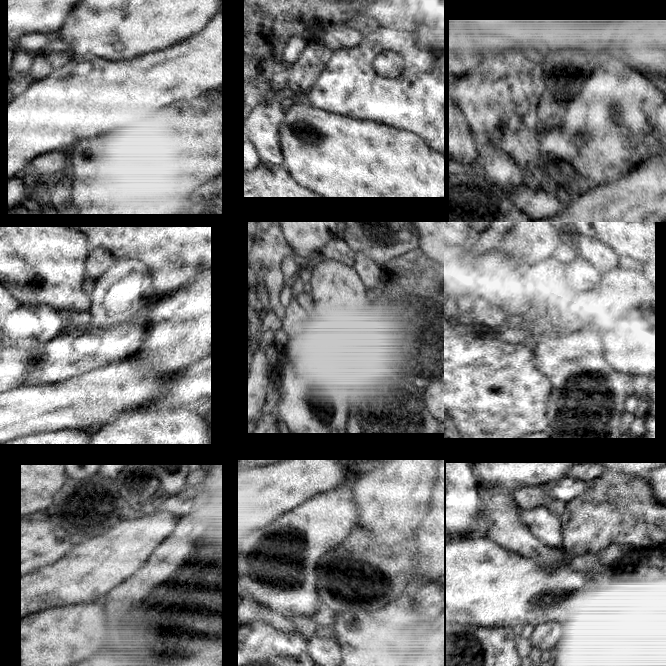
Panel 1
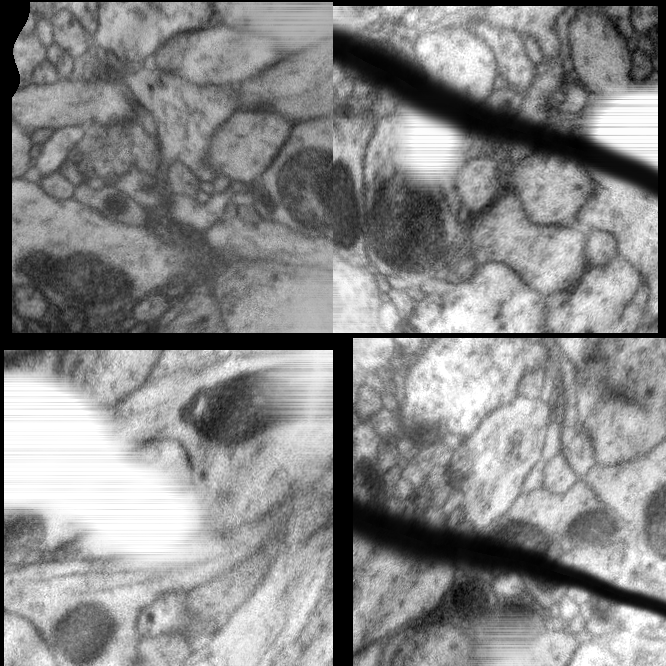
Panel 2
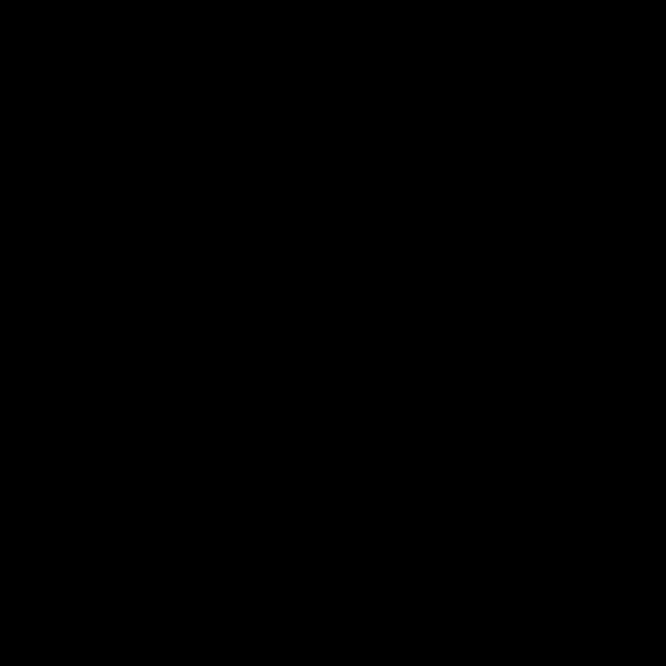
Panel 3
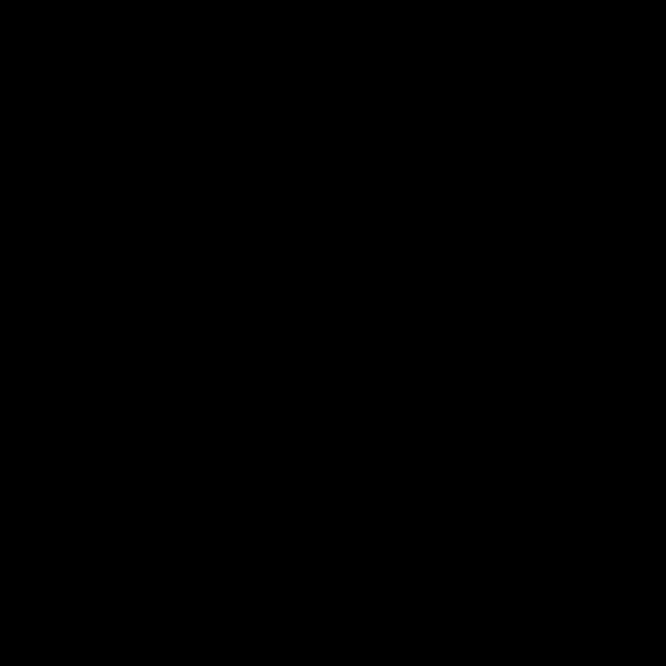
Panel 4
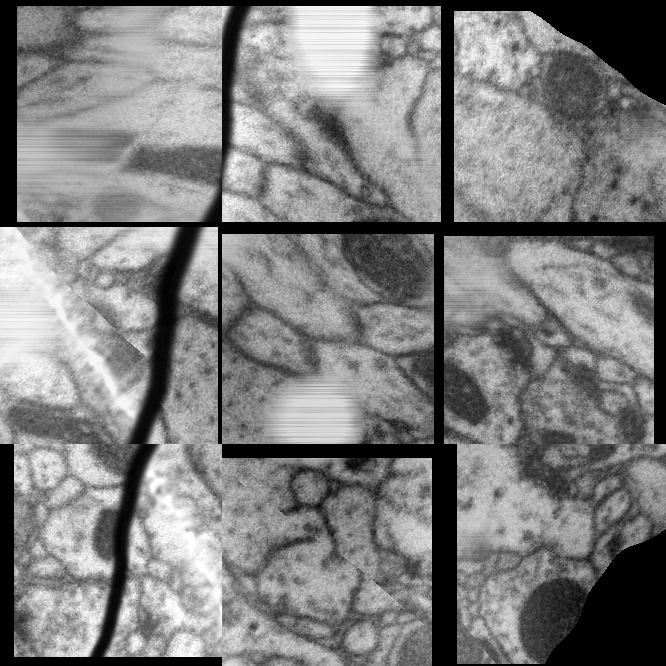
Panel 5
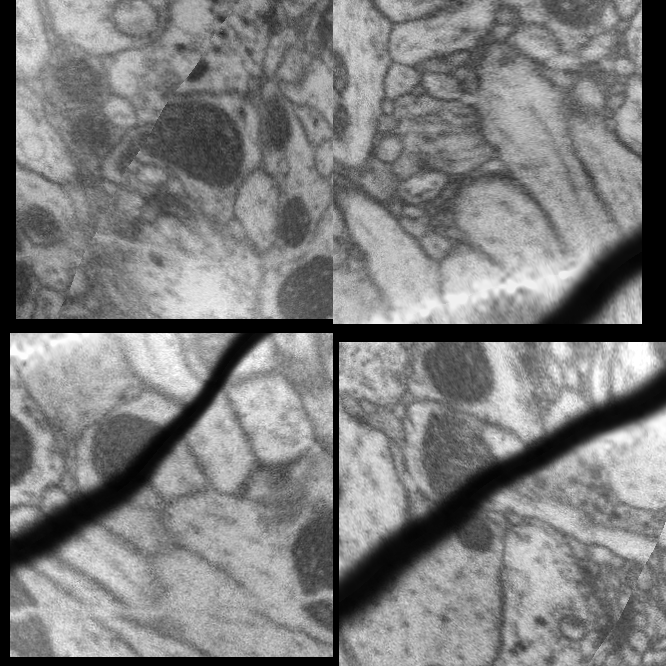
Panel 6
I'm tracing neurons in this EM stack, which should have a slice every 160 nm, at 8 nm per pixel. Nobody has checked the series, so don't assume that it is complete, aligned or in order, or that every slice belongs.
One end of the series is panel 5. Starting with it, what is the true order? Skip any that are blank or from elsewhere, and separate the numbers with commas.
5, 2, 6, 1

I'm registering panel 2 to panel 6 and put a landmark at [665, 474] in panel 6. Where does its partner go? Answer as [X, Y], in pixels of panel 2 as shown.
[458, 51]

